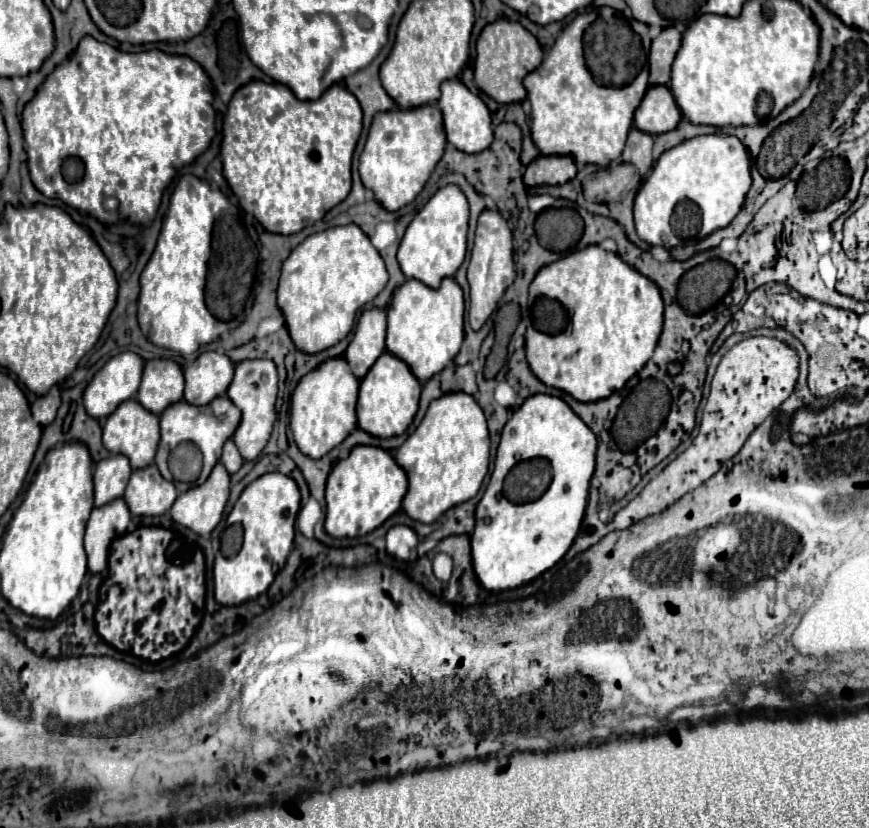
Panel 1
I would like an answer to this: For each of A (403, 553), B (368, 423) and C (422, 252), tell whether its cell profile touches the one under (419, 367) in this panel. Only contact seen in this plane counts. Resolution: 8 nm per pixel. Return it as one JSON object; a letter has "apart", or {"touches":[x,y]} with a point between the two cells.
{"A":"apart","B":{"touches":[407,366]},"C":{"touches":[427,285]}}

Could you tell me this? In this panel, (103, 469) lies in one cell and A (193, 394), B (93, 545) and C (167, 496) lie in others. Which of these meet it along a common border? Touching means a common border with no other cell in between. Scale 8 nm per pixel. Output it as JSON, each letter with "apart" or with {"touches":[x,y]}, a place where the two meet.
{"A":"apart","B":{"touches":[109,502]},"C":{"touches":[127,483]}}

